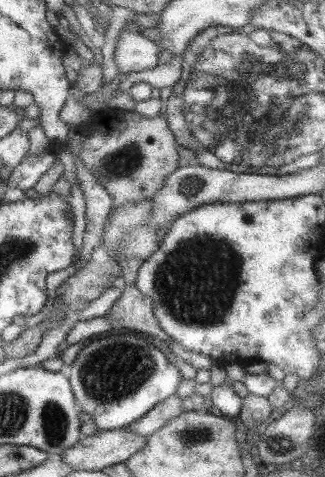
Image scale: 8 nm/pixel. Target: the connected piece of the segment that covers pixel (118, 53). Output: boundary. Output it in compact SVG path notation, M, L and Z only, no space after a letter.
M122 30L118 34L113 51L114 64L118 72L129 75L160 64L154 42L135 31Z

